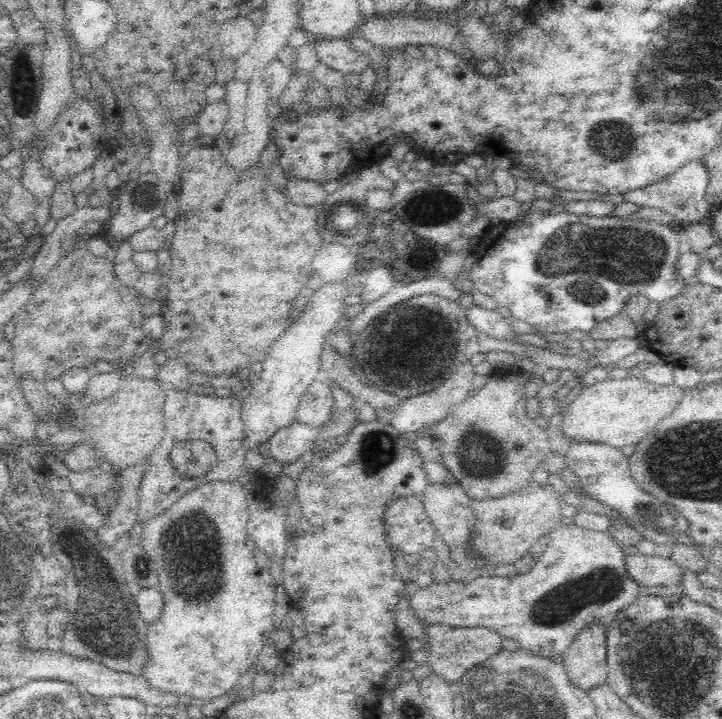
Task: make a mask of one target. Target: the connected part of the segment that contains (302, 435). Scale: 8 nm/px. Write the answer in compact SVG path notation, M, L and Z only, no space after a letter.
M297 421L290 426L280 428L271 436L270 440L267 440L270 455L274 457L274 460L284 464L295 462L316 443L319 430Z

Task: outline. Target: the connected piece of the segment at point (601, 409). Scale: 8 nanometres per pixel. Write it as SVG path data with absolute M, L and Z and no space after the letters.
M640 375L624 380L604 379L583 387L568 410L564 412L561 433L570 440L586 440L594 444L607 444L621 449L626 444L638 444L654 426L678 408L683 390L673 384L650 384L640 380Z

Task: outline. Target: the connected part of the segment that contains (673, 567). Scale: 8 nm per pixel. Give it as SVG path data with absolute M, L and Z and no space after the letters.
M628 554L625 556L628 576L639 586L676 586L682 580L684 568L672 557L644 556Z

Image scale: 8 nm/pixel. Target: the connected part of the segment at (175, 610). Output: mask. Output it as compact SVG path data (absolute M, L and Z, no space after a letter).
M237 480L223 482L210 481L193 488L190 492L186 492L186 494L176 500L170 508L153 516L143 524L141 536L137 538L137 541L142 544L142 547L148 552L152 561L158 564L157 579L158 582L160 582L160 592L162 592L165 602L163 606L164 610L162 610L160 616L152 624L149 624L147 628L148 634L146 636L146 642L148 645L148 656L146 662L144 662L142 674L150 686L171 692L175 696L185 694L186 696L192 697L193 700L198 703L212 700L212 698L229 692L232 688L245 681L245 672L248 672L248 670L252 668L252 664L257 662L263 645L266 643L266 640L272 636L274 630L272 612L274 606L276 606L276 602L274 601L274 581L268 569L258 568L254 552L248 550L248 548L250 548L246 543L248 516L249 510L244 498L243 488Z

